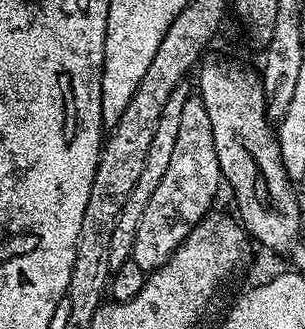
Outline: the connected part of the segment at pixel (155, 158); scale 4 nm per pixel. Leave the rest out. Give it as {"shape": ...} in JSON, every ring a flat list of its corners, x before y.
{"shape":[[187,81,180,82,174,92,170,92,170,100,166,100,166,108,162,108,162,116,158,120,158,128,154,128,154,140,150,140,150,152,146,156,146,168,142,168,138,181,126,196,126,204,122,204,122,212,118,212,118,224,114,224,114,236,110,236,110,264,109,271,116,271,122,268,132,257,134,248,134,236,138,232,138,220,142,220,142,212,146,212,146,204,150,204,150,196,158,189,158,184,165,174,166,168,170,165,174,143,178,140,178,127,182,121,182,107,190,97]]}

